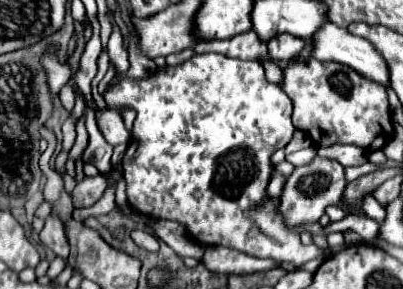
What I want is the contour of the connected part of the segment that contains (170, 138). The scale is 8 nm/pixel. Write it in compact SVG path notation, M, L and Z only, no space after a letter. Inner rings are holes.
M217 52L195 54L179 66L165 66L147 78L123 78L115 76L115 84L107 84L103 100L109 110L119 112L119 108L133 108L137 118L131 128L131 138L135 142L133 164L125 164L123 180L127 184L127 202L133 210L165 220L177 220L185 224L187 230L207 246L219 244L255 258L273 258L301 266L307 260L323 258L323 248L305 246L301 234L321 234L355 230L363 242L375 242L379 234L379 222L365 214L347 214L339 222L329 226L317 224L297 224L291 228L283 216L279 216L279 198L267 196L267 184L273 174L271 154L285 148L291 140L295 128L291 124L293 104L289 96L273 82L265 78L265 70L257 60L229 58ZM257 208L257 220L251 218L251 210Z

